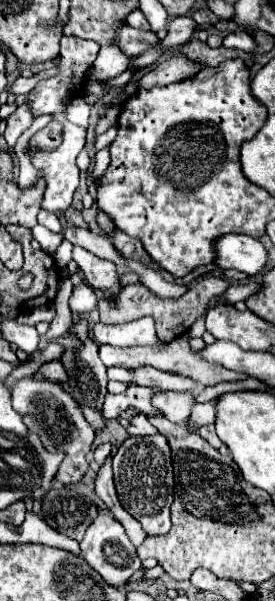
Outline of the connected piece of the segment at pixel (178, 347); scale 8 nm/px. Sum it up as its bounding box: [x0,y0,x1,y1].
[100,338,248,386]

